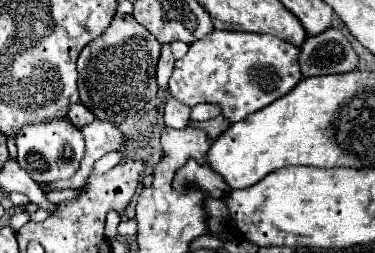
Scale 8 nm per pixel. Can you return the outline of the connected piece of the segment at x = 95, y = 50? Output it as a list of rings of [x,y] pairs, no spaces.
[[[115,16],[111,26],[97,40],[89,42],[79,54],[79,96],[99,120],[123,122],[157,102],[159,86],[155,80],[161,44],[133,16]]]

